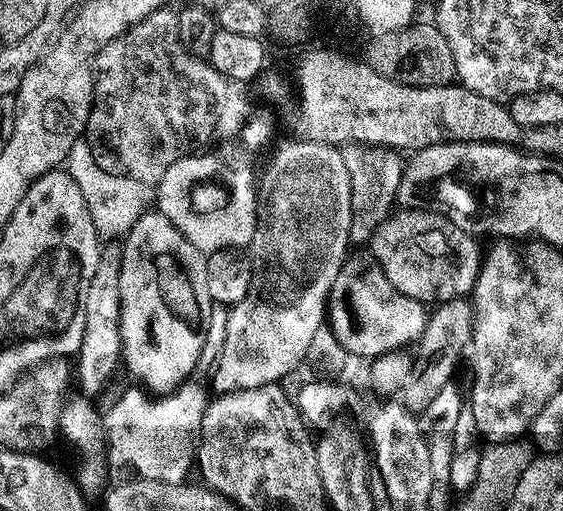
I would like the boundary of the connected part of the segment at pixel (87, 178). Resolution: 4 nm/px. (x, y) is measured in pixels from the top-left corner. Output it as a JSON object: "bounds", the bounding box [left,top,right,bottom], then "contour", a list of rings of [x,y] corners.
{"bounds":[67,140,154,235],"contour":[[[85,140],[76,142],[71,148],[67,159],[67,173],[79,184],[87,200],[87,208],[91,212],[91,220],[95,224],[98,235],[128,235],[130,228],[150,209],[149,201],[154,201],[154,191],[139,180],[131,180],[126,174],[114,172],[112,169],[104,170],[97,163],[97,158],[87,142]]]}

